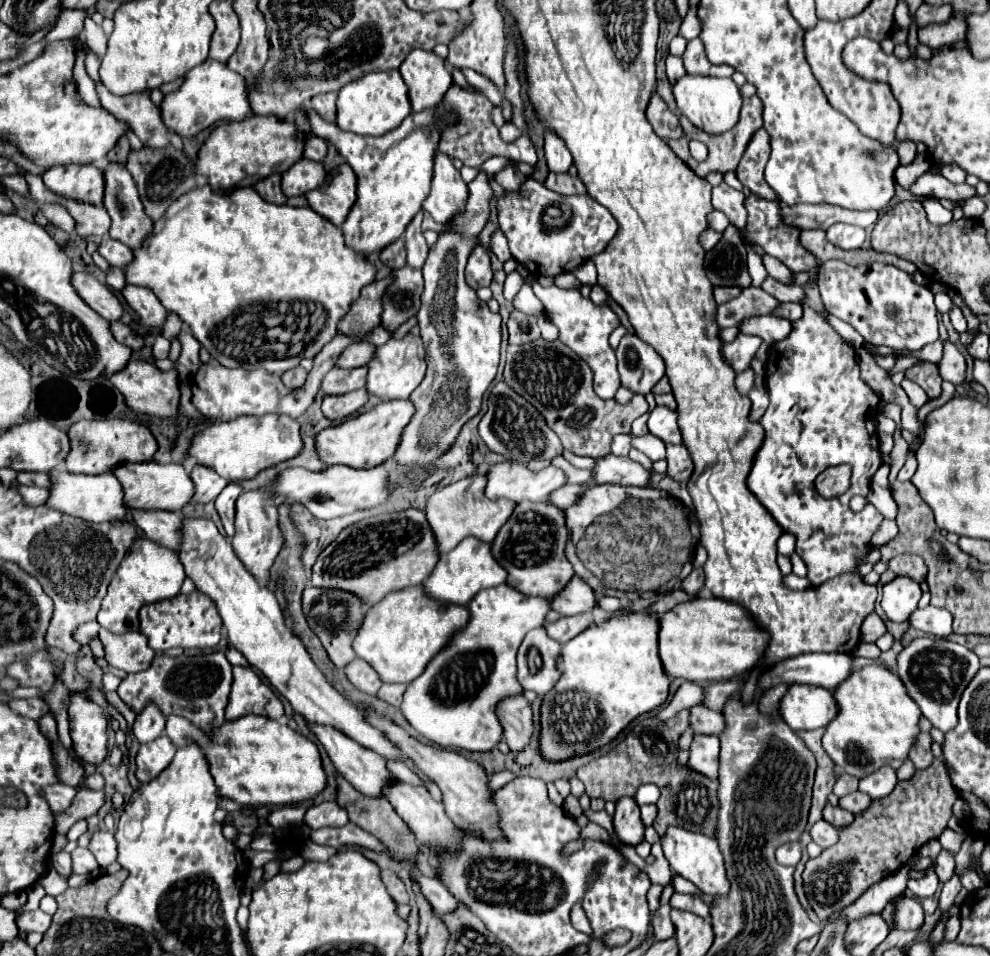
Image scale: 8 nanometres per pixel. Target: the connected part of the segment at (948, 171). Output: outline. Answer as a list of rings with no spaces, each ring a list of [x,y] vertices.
[[[946,164],[942,166],[942,176],[950,180],[952,184],[962,184],[966,180],[966,172],[958,164]]]

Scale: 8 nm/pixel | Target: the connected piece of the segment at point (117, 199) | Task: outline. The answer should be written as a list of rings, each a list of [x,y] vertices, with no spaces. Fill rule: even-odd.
[[[110,162],[104,166],[104,208],[106,208],[108,216],[112,218],[112,234],[110,236],[130,248],[138,248],[144,242],[144,238],[148,236],[148,232],[152,230],[152,220],[144,212],[136,182],[124,164]]]

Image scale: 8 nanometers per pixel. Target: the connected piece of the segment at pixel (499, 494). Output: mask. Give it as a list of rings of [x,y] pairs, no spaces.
[[[500,462],[488,472],[486,496],[490,500],[508,498],[514,502],[548,502],[548,496],[566,484],[566,476],[556,466],[546,466],[538,472],[526,468],[524,462]]]

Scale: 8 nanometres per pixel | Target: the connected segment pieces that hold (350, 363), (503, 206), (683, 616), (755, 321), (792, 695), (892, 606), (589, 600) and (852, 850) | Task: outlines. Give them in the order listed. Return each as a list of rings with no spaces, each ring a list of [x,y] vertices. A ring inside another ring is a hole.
[[[356,342],[356,344],[350,344],[348,348],[344,348],[344,352],[340,354],[336,366],[340,368],[358,368],[358,366],[366,366],[368,360],[372,360],[374,356],[374,344],[370,342]]]
[[[532,178],[524,182],[518,194],[504,194],[498,200],[498,222],[500,222],[500,230],[508,238],[514,260],[522,262],[526,270],[536,276],[544,276],[544,274],[558,276],[562,272],[576,270],[590,256],[602,252],[618,230],[614,216],[604,206],[600,206],[596,200],[592,200],[588,194],[586,196],[562,196],[562,194],[548,190],[544,184]]]
[[[694,598],[674,606],[660,616],[660,660],[670,678],[684,678],[690,682],[718,682],[736,680],[750,670],[764,654],[768,634],[760,630],[750,614],[728,600]]]
[[[758,316],[758,318],[750,318],[744,320],[740,326],[740,332],[744,334],[756,334],[760,338],[764,338],[766,344],[774,344],[784,340],[784,336],[788,336],[788,332],[792,332],[792,322],[780,316]]]
[[[792,684],[780,700],[780,712],[792,730],[814,730],[828,726],[838,708],[834,692],[810,684]]]
[[[898,576],[894,582],[884,586],[882,610],[892,622],[906,622],[912,610],[916,610],[920,596],[922,590],[914,580],[906,576]]]
[[[578,576],[572,578],[572,582],[560,594],[556,594],[556,598],[552,598],[552,610],[560,612],[562,616],[590,612],[592,608],[596,608],[596,604],[598,604],[598,598],[594,590]]]
[[[934,760],[932,766],[926,768],[926,774],[916,772],[910,780],[898,782],[890,796],[874,800],[864,814],[858,814],[850,826],[840,830],[838,844],[806,864],[802,874],[804,888],[818,918],[826,920],[832,914],[842,912],[872,884],[904,866],[928,840],[938,838],[954,816],[952,806],[956,798],[944,764]],[[898,856],[902,856],[902,862]]]

